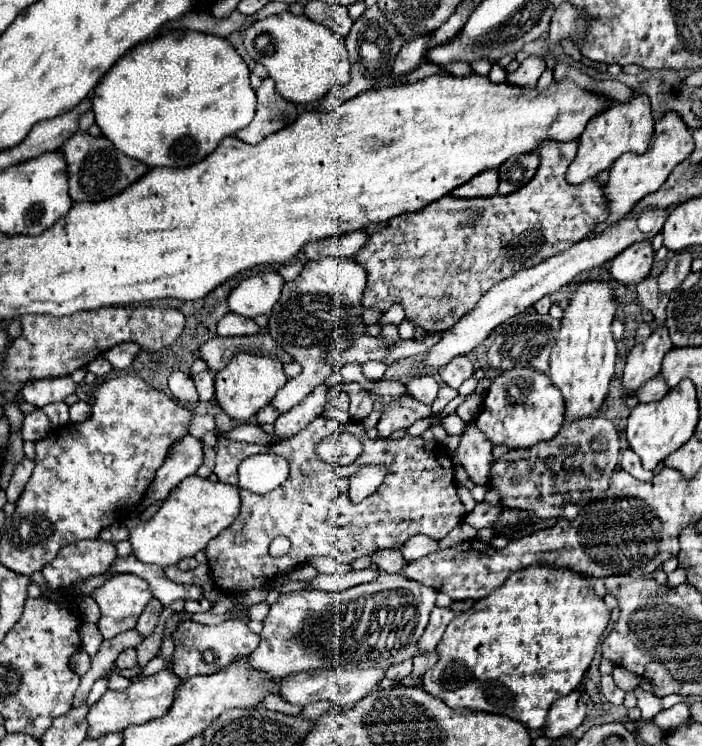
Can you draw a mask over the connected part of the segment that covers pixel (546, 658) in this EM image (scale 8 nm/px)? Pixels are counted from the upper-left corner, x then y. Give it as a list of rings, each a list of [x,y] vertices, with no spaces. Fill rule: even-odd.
[[[532,564],[516,574],[512,574],[504,586],[500,586],[496,592],[490,592],[488,596],[480,598],[478,602],[474,602],[474,606],[462,614],[458,614],[446,628],[440,644],[438,644],[438,662],[434,668],[430,668],[426,674],[424,674],[424,690],[430,692],[432,696],[444,700],[448,706],[452,708],[472,708],[472,710],[482,710],[482,712],[490,712],[490,714],[502,714],[502,716],[510,716],[512,720],[518,720],[522,722],[526,728],[542,728],[544,722],[546,722],[546,714],[548,714],[548,708],[552,706],[554,700],[558,700],[560,696],[566,696],[570,692],[574,692],[578,688],[578,684],[582,682],[586,670],[590,668],[590,662],[594,658],[594,652],[596,652],[596,644],[602,636],[602,632],[606,630],[610,622],[610,608],[604,604],[602,598],[598,598],[594,594],[594,588],[592,588],[592,582],[584,576],[584,574],[578,574],[578,572],[572,572],[568,568],[558,568],[558,566],[552,566],[552,564]]]

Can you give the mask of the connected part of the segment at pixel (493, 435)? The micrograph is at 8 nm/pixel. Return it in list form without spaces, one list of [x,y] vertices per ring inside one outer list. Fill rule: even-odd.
[[[512,368],[492,380],[476,424],[492,444],[528,448],[538,442],[552,440],[560,432],[564,424],[564,398],[546,374],[532,368]]]

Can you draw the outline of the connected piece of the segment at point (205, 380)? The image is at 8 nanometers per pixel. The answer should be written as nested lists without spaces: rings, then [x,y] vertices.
[[[204,370],[204,372],[196,374],[192,380],[196,384],[200,400],[204,400],[204,402],[212,400],[212,396],[214,396],[214,374],[208,372],[208,370]]]

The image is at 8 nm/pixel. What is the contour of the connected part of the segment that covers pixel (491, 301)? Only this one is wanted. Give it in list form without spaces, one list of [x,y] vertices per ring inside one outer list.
[[[644,208],[639,216],[638,214],[636,216],[626,216],[620,222],[610,224],[608,228],[604,228],[600,234],[586,236],[576,246],[568,248],[566,252],[560,252],[560,254],[548,258],[548,260],[544,260],[542,264],[538,264],[534,268],[520,270],[514,276],[506,278],[504,282],[492,286],[472,310],[468,310],[452,328],[448,328],[446,332],[440,334],[440,342],[434,344],[428,350],[426,366],[430,370],[438,370],[444,364],[448,364],[452,358],[470,354],[472,350],[476,350],[476,346],[480,346],[490,336],[490,332],[496,326],[500,326],[502,322],[506,322],[508,318],[512,318],[516,314],[522,314],[524,310],[534,306],[542,296],[560,290],[562,286],[566,286],[578,274],[582,274],[586,270],[592,270],[596,266],[604,266],[608,260],[612,260],[614,256],[624,252],[628,246],[632,246],[636,242],[642,242],[642,240],[652,240],[658,232],[662,232],[662,226],[664,226],[666,218],[668,218],[668,212],[662,210],[662,208]]]

